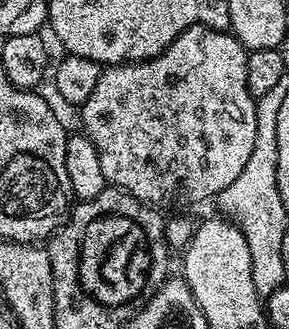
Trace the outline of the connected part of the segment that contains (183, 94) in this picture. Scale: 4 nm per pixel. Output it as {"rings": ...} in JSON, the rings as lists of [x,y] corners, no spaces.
{"rings":[[[194,26],[181,32],[181,36],[177,36],[177,40],[173,40],[173,44],[169,44],[169,48],[165,48],[165,52],[161,52],[156,58],[148,58],[146,62],[125,62],[118,66],[107,66],[99,75],[97,88],[93,88],[93,93],[81,105],[81,130],[93,144],[93,148],[97,148],[101,172],[105,172],[107,183],[118,186],[120,190],[128,190],[137,200],[156,208],[183,206],[186,202],[203,202],[206,198],[214,199],[225,188],[229,188],[229,184],[233,184],[233,180],[241,176],[245,163],[253,153],[253,140],[257,140],[257,99],[247,83],[248,53],[246,47],[242,46],[231,32],[214,30],[208,26]]]}

